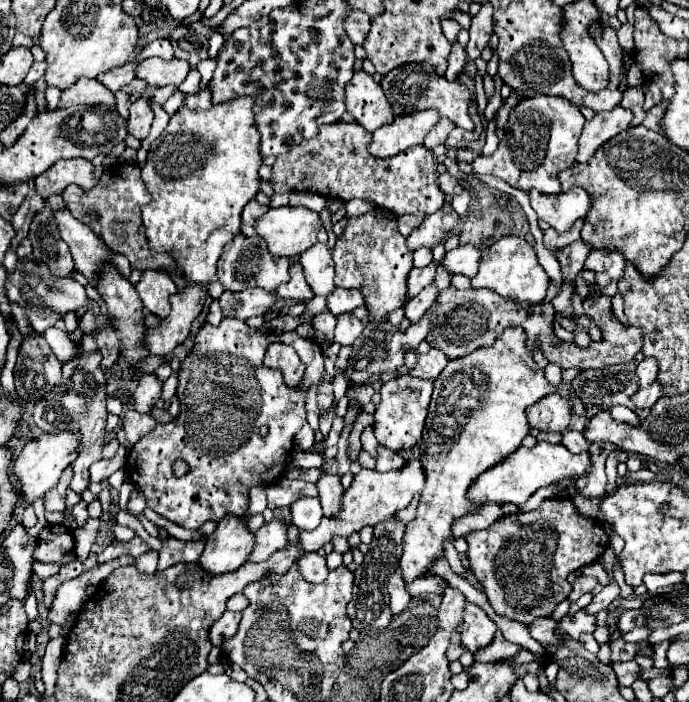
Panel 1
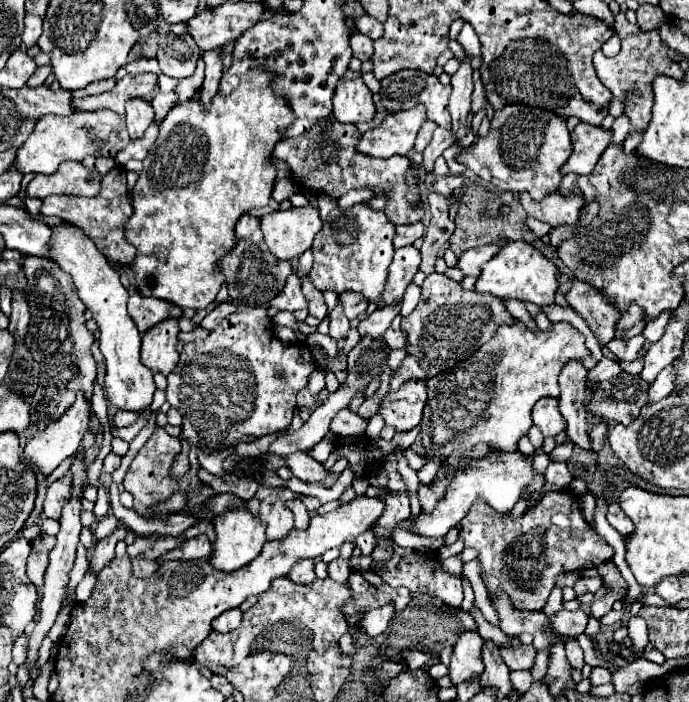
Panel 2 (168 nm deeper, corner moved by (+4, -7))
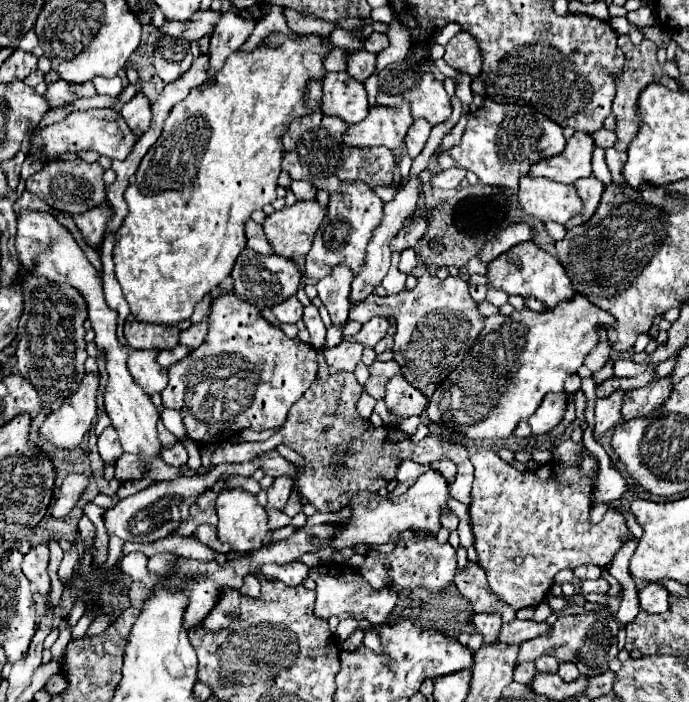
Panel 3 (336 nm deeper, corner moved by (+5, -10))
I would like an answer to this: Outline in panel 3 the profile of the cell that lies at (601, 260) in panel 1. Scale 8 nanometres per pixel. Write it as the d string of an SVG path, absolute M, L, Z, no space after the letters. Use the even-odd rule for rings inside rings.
M602 328L600 330L600 344L596 348L592 348L592 352L586 356L584 360L584 366L590 370L590 372L598 372L610 358L610 346L608 346L608 340L606 340L606 330Z

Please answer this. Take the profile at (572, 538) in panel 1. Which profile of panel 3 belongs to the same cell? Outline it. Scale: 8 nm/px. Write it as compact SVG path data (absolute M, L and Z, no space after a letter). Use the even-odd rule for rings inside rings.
M480 450L476 452L470 462L474 464L474 484L472 484L472 504L470 504L470 526L472 526L472 534L474 534L474 548L478 552L478 566L482 566L482 570L486 572L486 578L488 578L488 584L490 584L490 590L498 596L498 600L502 600L504 604L512 606L514 610L520 610L520 608L528 608L528 606L538 606L544 596L548 594L550 590L550 584L552 584L552 578L556 576L558 570L562 568L578 568L582 564L594 564L594 566L600 566L600 568L606 568L612 558L616 556L616 552L622 548L622 544L626 540L630 540L630 530L626 528L624 524L624 516L622 514L616 514L614 510L606 510L604 518L598 522L598 524L592 524L590 522L590 508L592 508L592 478L584 474L584 470L580 468L580 460L576 464L564 464L564 462L558 462L558 460L550 460L542 466L538 466L536 470L526 470L526 472L518 472L514 470L508 462L504 462L494 450ZM514 556L522 556L524 562L522 564L514 564Z

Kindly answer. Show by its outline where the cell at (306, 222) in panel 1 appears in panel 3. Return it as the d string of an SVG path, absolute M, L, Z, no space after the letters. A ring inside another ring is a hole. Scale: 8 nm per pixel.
M298 200L294 206L284 206L266 216L262 228L274 252L294 260L310 252L314 234L324 216L326 208L322 208L318 200Z

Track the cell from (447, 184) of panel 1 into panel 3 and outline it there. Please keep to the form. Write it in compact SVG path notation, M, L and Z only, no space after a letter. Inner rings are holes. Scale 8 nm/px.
M450 168L450 170L440 170L438 174L434 174L432 178L432 184L438 186L438 188L444 188L444 190L450 190L450 188L458 188L458 184L466 178L466 172L464 170L456 170L456 168Z

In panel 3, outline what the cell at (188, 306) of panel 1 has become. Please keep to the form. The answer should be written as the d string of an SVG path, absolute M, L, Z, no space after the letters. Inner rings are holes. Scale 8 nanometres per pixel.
M132 350L128 356L128 370L134 382L144 388L148 396L162 392L168 386L168 374L164 368L156 366L158 352L136 352Z

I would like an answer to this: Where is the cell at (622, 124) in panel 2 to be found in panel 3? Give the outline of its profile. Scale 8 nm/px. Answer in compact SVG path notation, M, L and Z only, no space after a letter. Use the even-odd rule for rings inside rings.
M602 128L602 130L594 132L592 138L594 138L594 144L596 144L596 146L600 146L600 148L610 148L610 146L614 144L614 140L616 140L616 134Z

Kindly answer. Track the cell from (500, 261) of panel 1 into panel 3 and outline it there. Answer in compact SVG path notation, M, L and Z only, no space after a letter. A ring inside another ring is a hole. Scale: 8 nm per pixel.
M534 242L518 244L514 248L510 248L508 252L500 254L496 260L492 260L488 264L486 276L488 276L488 284L494 286L496 290L502 290L510 296L512 294L522 296L522 298L534 296L548 308L554 308L562 300L572 300L572 296L574 296L574 288L562 268L562 264L554 256L550 256L542 248L538 248Z

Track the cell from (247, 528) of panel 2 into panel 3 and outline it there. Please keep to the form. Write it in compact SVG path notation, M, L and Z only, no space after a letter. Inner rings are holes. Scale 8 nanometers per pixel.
M224 488L216 498L216 514L218 514L218 538L232 546L236 552L252 552L262 548L262 540L268 534L268 514L258 504L256 496L246 492L244 488Z

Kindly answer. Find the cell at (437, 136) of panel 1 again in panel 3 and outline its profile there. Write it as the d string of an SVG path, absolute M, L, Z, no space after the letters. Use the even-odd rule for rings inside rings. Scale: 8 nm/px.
M414 120L414 124L410 126L410 130L404 138L404 146L406 146L406 152L410 158L416 158L422 152L424 144L430 136L430 130L432 130L432 126L426 120Z

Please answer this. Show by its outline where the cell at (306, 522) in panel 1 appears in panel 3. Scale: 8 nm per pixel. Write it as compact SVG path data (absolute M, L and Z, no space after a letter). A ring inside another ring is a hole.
M292 492L290 494L290 498L288 498L286 506L282 508L282 512L288 514L288 516L296 516L300 512L300 494L298 492Z

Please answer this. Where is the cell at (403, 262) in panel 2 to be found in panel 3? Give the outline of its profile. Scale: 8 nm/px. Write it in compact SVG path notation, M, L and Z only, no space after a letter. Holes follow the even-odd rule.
M376 316L370 322L366 322L356 336L346 336L346 340L358 342L366 348L372 348L378 340L382 340L386 336L386 330L388 330L388 320L384 316Z

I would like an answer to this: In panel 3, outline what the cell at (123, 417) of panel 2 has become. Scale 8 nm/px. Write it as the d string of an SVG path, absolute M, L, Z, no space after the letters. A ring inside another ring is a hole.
M108 426L100 436L98 436L98 454L104 460L104 464L116 466L116 460L122 456L120 452L120 442L116 436L116 430Z

